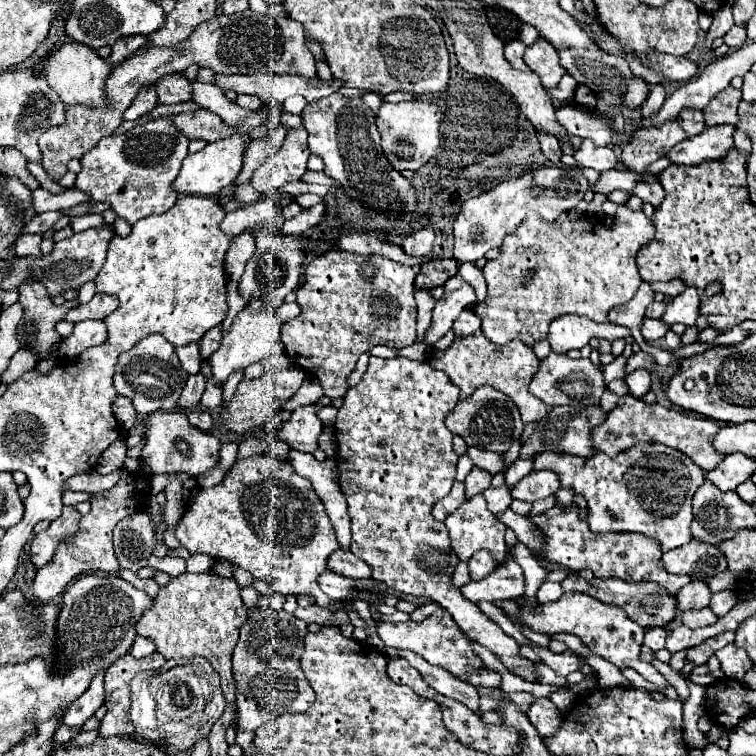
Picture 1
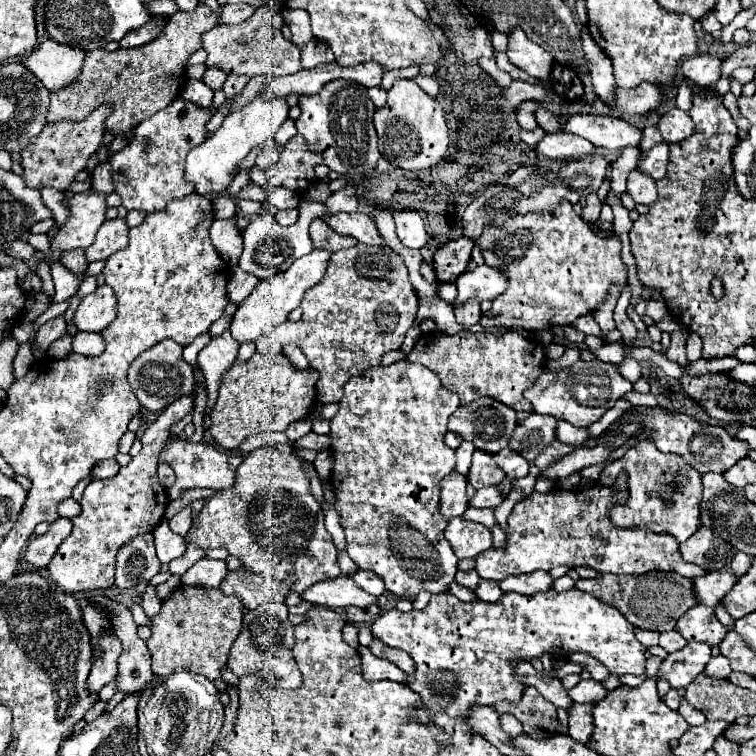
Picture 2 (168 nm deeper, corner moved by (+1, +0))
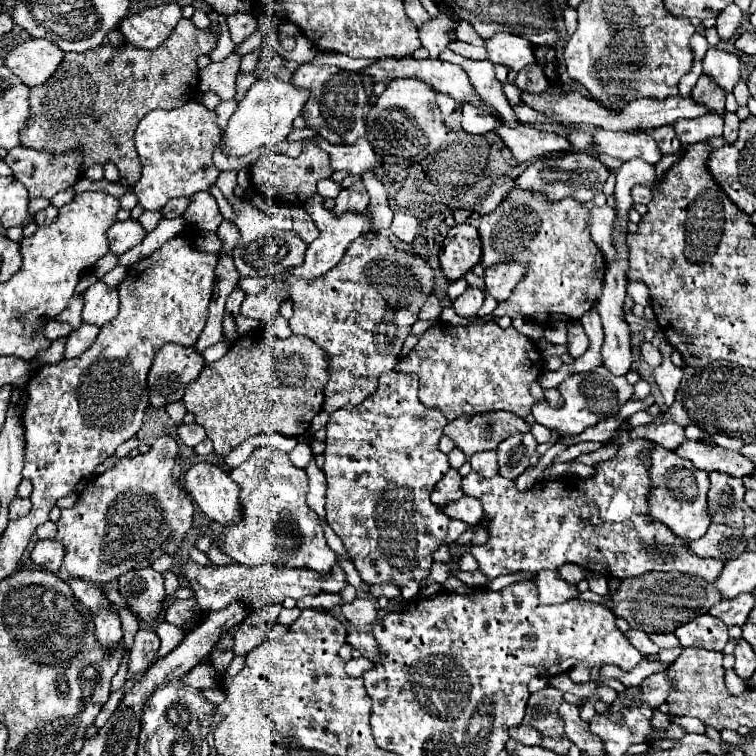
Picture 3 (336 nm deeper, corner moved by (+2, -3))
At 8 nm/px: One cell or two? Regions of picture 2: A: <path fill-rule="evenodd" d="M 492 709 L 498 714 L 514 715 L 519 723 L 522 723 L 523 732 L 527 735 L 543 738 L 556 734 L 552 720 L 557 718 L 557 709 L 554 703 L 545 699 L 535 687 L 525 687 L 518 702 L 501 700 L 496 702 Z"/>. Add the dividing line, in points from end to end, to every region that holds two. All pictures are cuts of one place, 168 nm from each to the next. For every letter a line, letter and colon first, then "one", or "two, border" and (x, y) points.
A: one

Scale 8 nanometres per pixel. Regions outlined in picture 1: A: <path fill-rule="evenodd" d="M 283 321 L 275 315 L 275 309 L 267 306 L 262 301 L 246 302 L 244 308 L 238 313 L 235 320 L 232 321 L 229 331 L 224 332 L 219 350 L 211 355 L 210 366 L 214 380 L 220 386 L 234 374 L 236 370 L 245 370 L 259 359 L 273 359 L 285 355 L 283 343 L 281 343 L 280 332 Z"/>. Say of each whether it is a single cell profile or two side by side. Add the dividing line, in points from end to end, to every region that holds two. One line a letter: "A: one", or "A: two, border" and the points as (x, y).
A: one

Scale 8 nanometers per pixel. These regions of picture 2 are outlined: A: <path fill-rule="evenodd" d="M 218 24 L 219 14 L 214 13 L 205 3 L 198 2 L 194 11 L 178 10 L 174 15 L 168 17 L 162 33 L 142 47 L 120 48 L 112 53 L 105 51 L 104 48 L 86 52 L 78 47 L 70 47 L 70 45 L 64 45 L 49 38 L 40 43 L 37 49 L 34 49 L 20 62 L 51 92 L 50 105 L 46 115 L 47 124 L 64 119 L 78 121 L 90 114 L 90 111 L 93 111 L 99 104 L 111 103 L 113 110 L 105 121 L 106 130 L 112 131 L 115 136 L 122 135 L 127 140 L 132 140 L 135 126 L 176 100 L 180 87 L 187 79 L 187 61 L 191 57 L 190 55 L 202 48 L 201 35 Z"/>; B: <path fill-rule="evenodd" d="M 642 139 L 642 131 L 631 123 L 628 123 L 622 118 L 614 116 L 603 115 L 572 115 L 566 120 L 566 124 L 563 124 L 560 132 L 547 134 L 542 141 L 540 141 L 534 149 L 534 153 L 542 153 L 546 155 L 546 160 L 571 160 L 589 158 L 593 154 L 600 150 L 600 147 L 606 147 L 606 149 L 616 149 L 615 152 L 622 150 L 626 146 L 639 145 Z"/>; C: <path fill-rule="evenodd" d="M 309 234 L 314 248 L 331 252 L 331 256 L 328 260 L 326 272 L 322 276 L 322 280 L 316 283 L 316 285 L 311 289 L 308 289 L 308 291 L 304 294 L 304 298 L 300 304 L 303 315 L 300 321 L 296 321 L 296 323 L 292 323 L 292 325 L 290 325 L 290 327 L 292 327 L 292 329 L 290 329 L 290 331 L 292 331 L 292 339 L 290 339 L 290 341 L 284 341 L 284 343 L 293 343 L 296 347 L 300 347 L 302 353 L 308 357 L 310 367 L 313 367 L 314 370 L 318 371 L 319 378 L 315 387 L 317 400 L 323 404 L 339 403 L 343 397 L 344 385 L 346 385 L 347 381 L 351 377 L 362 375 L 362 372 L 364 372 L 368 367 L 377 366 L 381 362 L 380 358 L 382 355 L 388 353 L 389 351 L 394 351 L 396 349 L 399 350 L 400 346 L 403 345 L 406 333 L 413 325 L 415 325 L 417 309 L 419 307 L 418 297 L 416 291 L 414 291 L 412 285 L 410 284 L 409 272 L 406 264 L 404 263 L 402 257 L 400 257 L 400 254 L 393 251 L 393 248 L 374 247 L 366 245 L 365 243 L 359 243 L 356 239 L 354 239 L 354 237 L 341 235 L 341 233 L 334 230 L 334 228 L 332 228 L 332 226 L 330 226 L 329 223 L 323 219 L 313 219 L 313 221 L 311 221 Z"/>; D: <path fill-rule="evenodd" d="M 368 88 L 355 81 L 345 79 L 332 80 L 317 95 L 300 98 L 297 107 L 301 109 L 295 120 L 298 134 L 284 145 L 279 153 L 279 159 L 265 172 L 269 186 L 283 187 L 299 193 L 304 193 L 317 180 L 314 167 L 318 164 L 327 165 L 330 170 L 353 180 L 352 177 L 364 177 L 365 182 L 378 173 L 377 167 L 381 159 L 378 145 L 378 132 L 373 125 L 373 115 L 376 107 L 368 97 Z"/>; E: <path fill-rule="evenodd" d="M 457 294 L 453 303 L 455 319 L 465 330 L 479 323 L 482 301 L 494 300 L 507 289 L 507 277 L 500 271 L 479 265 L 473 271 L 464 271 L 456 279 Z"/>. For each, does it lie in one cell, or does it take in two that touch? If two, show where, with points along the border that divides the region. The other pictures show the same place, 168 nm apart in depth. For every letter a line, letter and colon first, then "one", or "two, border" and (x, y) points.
A: two, border (86, 52), (77, 81), (65, 89), (51, 92)
B: two, border (561, 129), (586, 138), (596, 150)
C: two, border (358, 243), (344, 248), (331, 253)
D: two, border (298, 133), (306, 145), (321, 156), (323, 163)
E: two, border (480, 302), (475, 298), (470, 298), (460, 305), (453, 306)

